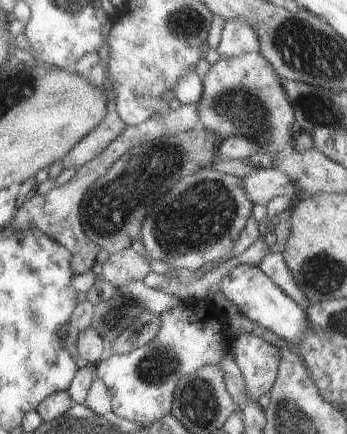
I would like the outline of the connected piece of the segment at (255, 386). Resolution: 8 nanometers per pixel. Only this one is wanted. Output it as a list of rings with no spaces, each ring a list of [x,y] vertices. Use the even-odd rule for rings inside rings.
[[[240,334],[231,345],[252,400],[271,392],[278,376],[280,352],[274,345],[252,334]]]

